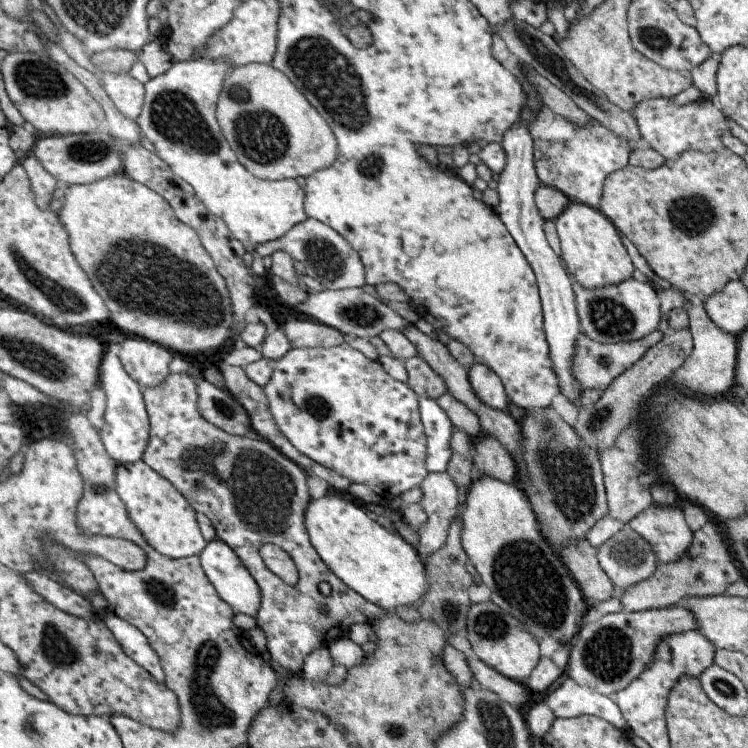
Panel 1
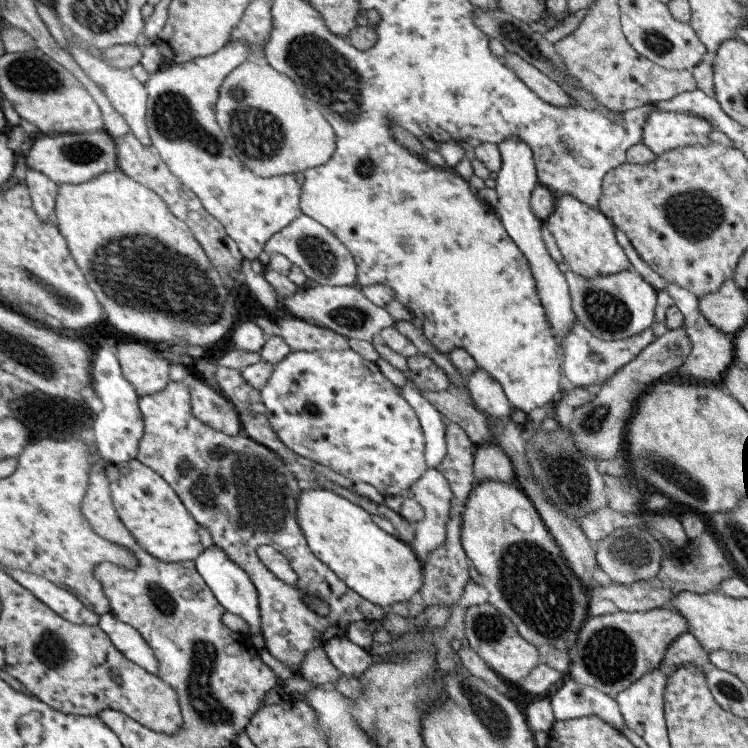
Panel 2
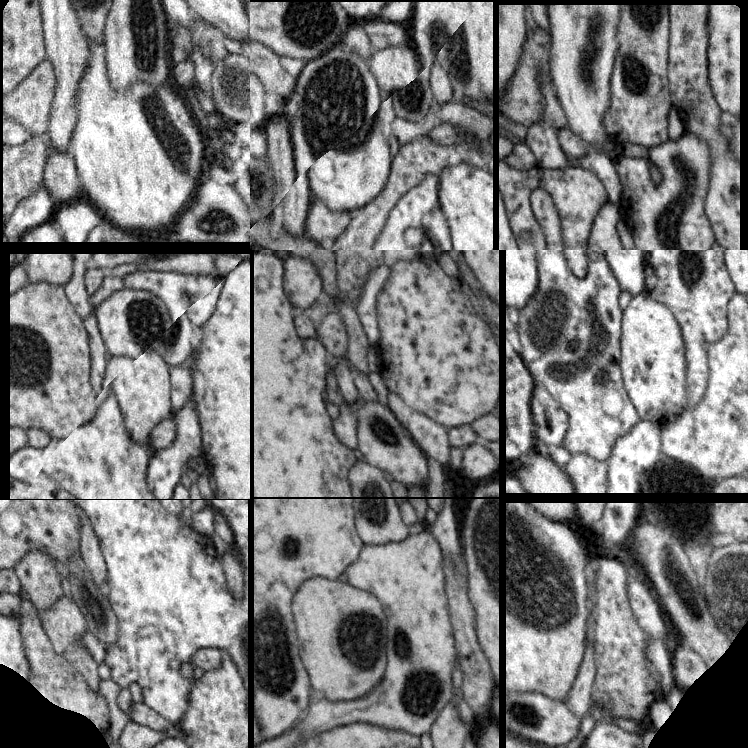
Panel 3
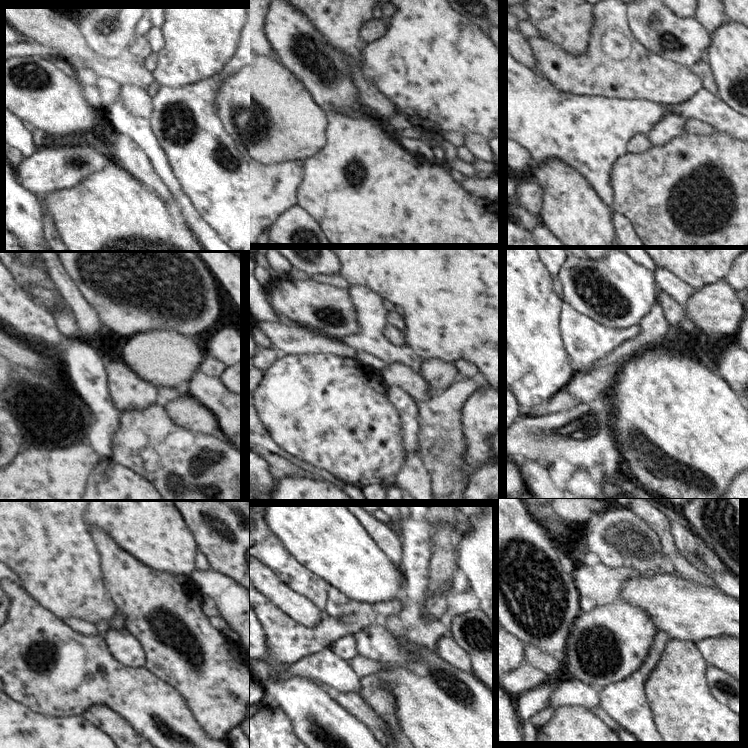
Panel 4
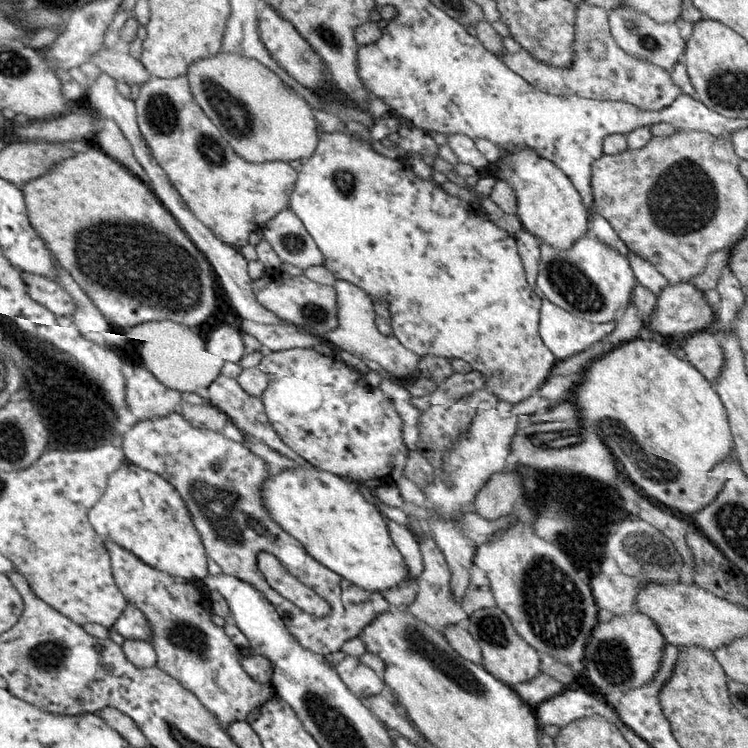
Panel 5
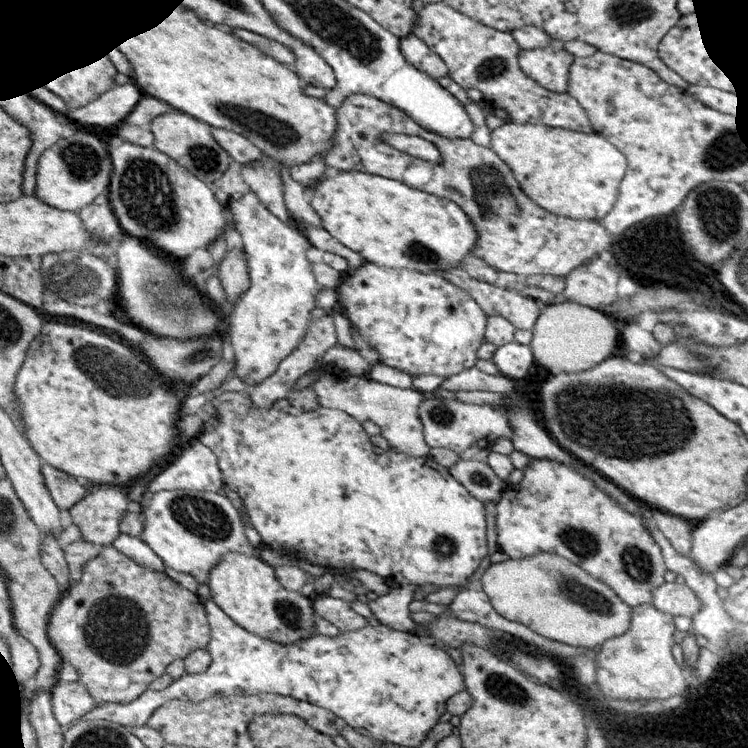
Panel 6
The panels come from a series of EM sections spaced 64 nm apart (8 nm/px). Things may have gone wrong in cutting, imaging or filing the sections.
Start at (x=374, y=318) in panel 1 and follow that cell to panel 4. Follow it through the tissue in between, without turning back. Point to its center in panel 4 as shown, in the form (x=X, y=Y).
(x=331, y=309)

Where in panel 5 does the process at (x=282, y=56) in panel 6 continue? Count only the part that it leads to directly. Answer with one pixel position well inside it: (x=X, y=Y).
(x=383, y=706)

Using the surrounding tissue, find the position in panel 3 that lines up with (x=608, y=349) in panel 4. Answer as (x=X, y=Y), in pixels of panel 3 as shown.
(x=172, y=287)

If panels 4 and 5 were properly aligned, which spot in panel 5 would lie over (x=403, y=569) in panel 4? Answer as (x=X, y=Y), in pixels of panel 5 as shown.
(x=420, y=565)

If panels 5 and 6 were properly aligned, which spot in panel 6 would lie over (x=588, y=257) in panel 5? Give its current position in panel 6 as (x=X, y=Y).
(x=189, y=544)

